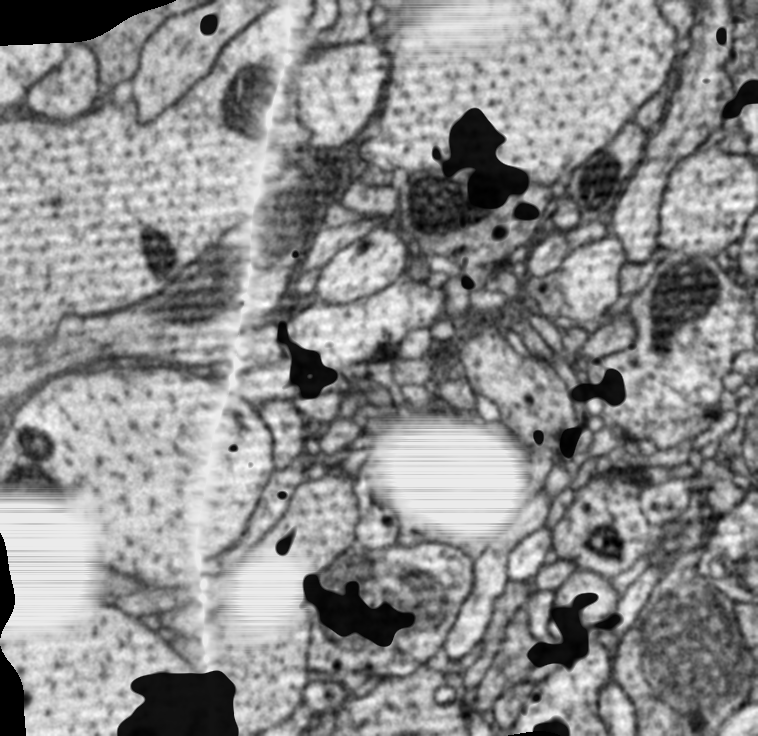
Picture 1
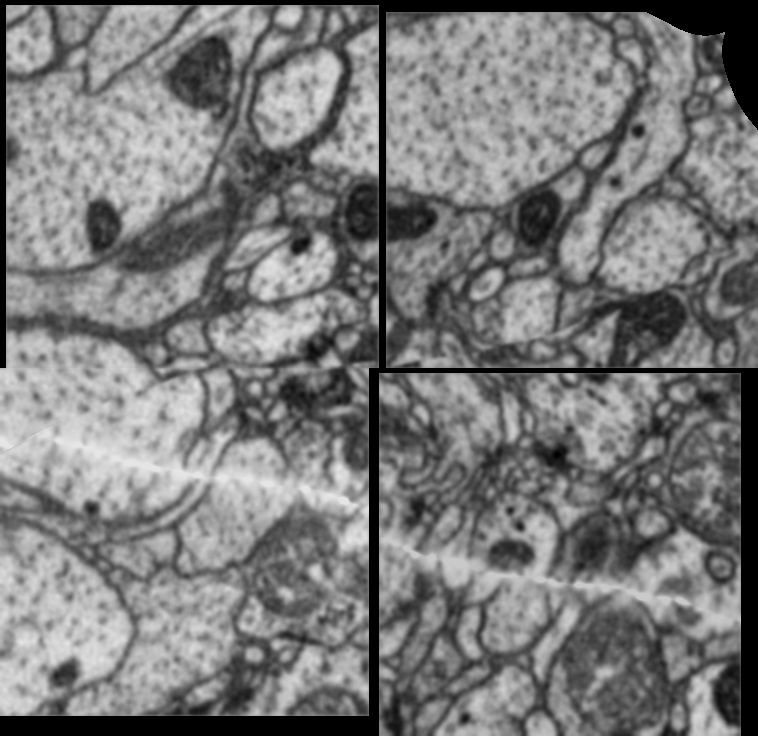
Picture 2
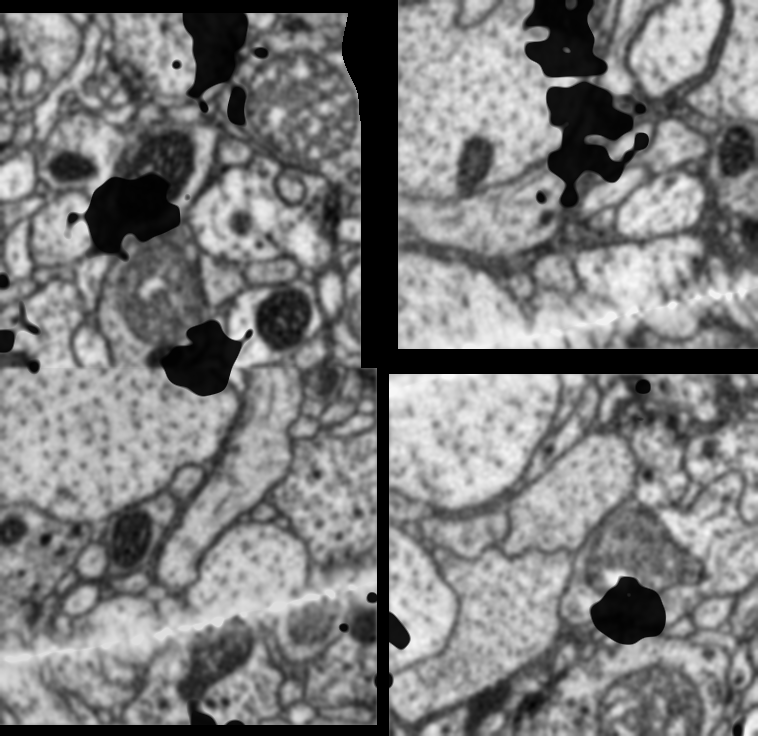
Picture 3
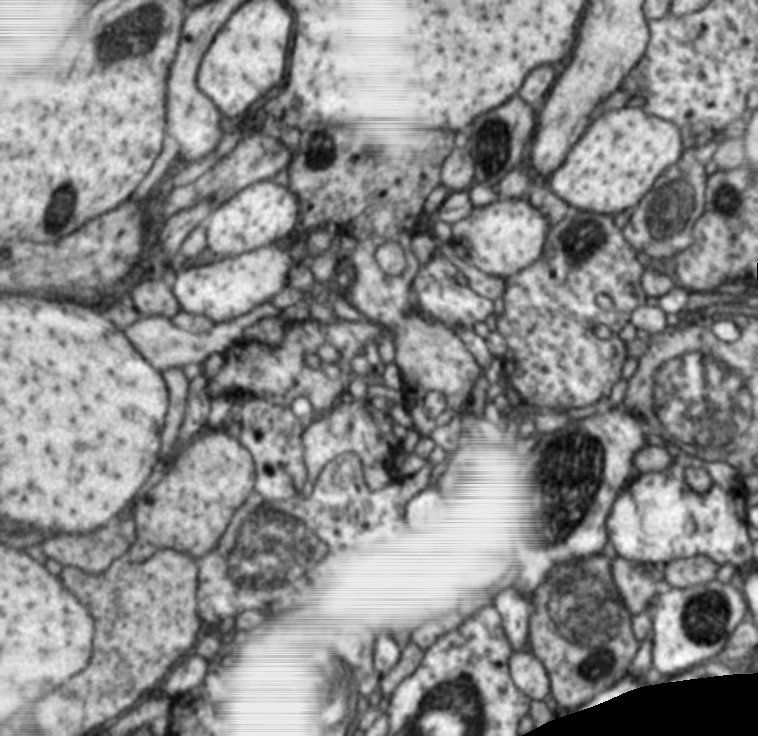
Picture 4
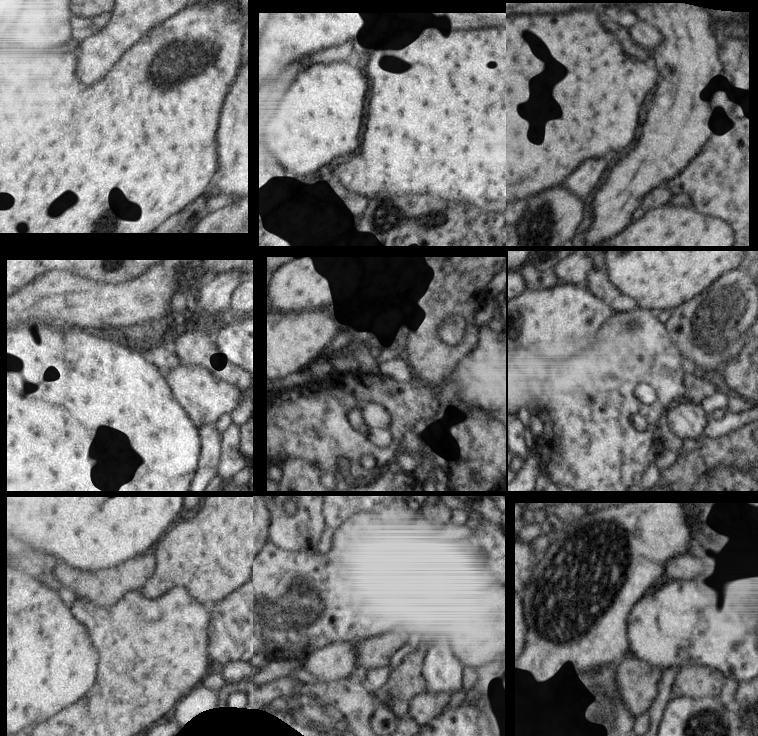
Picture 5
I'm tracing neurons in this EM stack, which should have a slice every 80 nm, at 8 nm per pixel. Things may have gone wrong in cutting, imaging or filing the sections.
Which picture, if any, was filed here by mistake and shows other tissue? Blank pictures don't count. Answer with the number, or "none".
none

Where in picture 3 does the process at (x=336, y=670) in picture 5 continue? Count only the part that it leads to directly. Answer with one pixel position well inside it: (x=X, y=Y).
(x=714, y=611)

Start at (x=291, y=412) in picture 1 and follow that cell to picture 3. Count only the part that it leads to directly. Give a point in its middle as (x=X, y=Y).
(x=576, y=378)

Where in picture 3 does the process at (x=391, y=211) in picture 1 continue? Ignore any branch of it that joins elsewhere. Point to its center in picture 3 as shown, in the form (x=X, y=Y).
(x=676, y=143)

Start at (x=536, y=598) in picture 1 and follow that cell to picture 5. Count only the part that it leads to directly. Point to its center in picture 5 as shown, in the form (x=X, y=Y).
(x=443, y=672)

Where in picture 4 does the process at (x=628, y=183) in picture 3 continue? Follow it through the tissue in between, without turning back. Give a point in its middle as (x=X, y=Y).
(x=177, y=229)

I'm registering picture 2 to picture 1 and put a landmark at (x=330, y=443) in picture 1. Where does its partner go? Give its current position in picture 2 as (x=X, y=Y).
(x=267, y=402)

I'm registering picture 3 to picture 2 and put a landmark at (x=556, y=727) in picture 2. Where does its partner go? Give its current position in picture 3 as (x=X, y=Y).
(x=101, y=340)

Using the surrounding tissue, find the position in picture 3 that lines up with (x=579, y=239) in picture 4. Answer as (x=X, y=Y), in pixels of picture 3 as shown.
(x=214, y=641)

